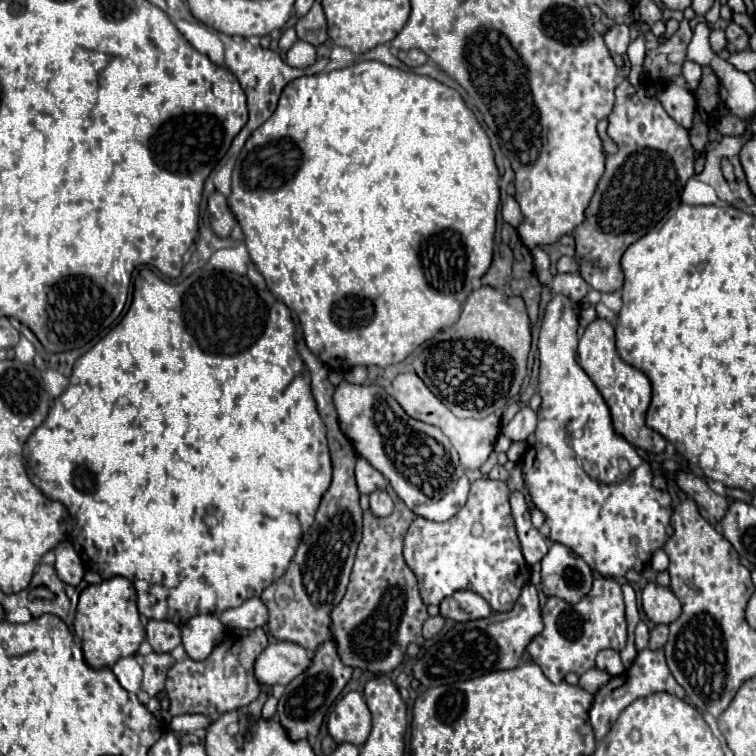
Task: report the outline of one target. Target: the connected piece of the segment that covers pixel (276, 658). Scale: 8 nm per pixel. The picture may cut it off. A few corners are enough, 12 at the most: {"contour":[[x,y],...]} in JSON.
{"contour":[[268,644],[254,662],[264,686],[286,686],[310,666],[308,650]]}

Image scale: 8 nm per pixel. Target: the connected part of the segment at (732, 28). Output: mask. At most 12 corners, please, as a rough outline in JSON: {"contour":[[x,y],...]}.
{"contour":[[736,22],[728,24],[730,52],[748,48],[750,36]]}

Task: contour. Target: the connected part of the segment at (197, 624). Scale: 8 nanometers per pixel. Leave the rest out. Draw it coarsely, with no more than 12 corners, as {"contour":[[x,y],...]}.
{"contour":[[212,614],[182,626],[182,646],[192,660],[206,660],[224,638]]}

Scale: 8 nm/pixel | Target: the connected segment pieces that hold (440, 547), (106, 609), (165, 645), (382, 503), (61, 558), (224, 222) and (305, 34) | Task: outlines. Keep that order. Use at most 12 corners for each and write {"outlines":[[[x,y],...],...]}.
{"outlines":[[[502,480],[450,520],[414,518],[404,560],[426,604],[456,590],[508,612],[530,580]],[[110,578],[80,592],[73,633],[90,668],[144,640],[136,590]],[[150,620],[146,640],[154,652],[172,652],[180,644],[180,628]],[[384,490],[370,494],[370,510],[388,516],[394,502]],[[60,542],[54,566],[58,578],[78,586],[84,576],[74,546]],[[226,196],[208,198],[210,226],[220,238],[230,236],[236,218]],[[316,2],[296,22],[300,40],[320,46],[326,42],[326,16]]]}

